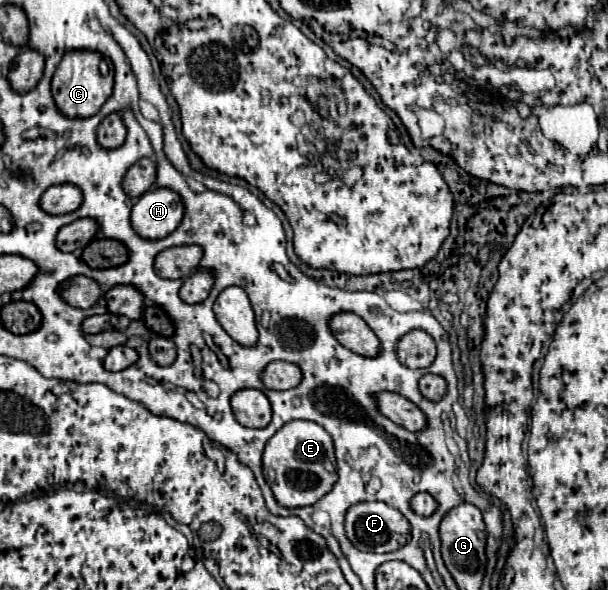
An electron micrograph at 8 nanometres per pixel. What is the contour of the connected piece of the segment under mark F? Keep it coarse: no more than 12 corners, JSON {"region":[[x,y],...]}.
{"region":[[352,505],[346,537],[356,549],[396,551],[410,537],[398,509]]}

